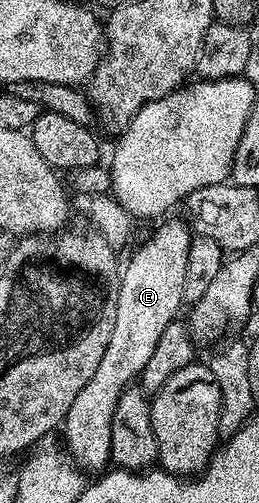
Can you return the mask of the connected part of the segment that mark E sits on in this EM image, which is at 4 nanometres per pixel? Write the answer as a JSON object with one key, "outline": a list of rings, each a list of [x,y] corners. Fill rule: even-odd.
{"outline":[[[162,220],[157,230],[138,247],[129,262],[124,262],[120,274],[119,304],[115,307],[115,328],[111,330],[111,343],[107,343],[107,351],[103,351],[103,359],[99,359],[99,367],[95,367],[95,375],[87,379],[83,391],[75,395],[75,403],[71,403],[71,411],[67,411],[63,422],[65,429],[65,445],[69,448],[68,456],[74,465],[82,470],[97,469],[101,471],[110,464],[111,455],[111,419],[115,419],[115,407],[119,403],[119,395],[130,388],[140,378],[143,367],[151,360],[155,351],[155,343],[167,328],[167,323],[178,320],[177,313],[183,308],[183,279],[187,279],[187,251],[191,247],[194,234],[184,220]]]}

